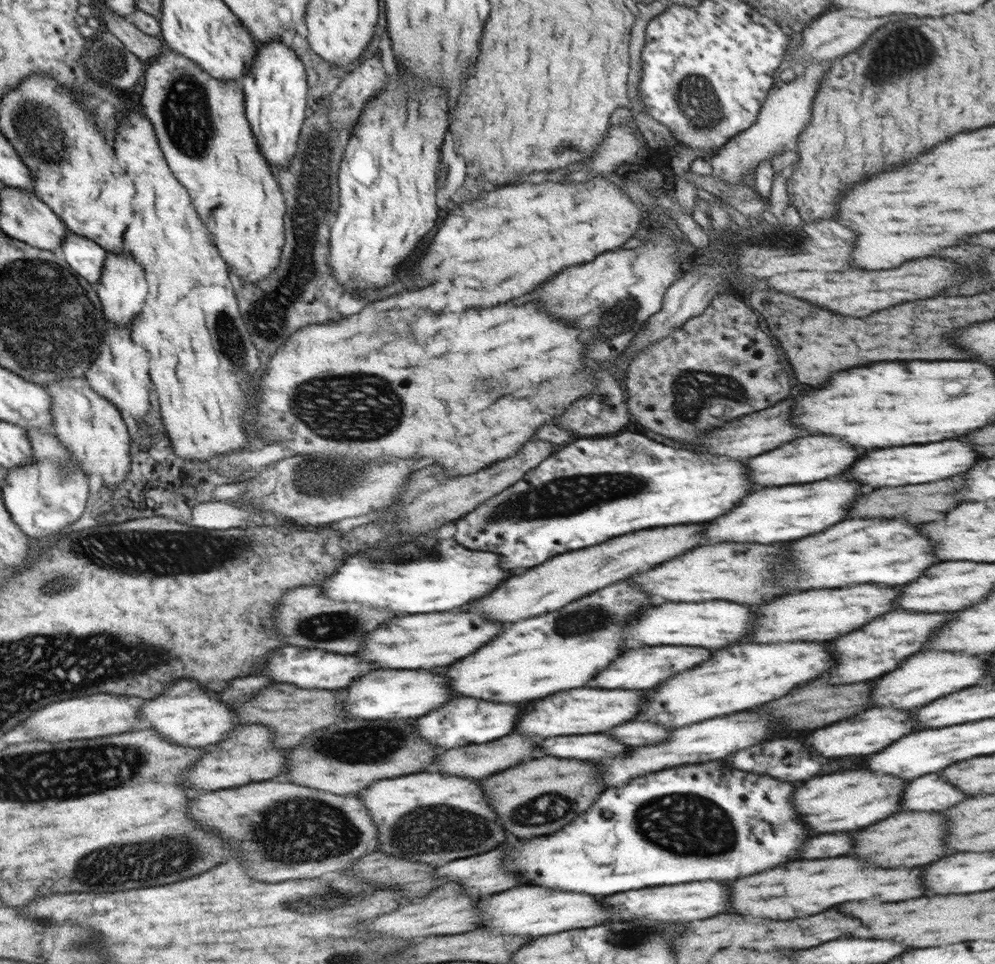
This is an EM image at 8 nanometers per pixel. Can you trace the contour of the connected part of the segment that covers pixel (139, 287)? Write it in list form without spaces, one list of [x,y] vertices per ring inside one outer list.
[[[126,250],[124,253],[108,251],[96,287],[106,320],[115,325],[130,326],[142,314],[148,298],[149,281],[133,254]]]

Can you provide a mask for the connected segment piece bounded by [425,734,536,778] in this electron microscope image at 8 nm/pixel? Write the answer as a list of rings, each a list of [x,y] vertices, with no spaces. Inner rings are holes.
[[[506,736],[506,738],[498,738],[494,742],[482,744],[482,746],[462,746],[462,748],[454,748],[454,750],[446,750],[444,754],[440,754],[430,766],[425,768],[426,772],[454,774],[454,776],[464,776],[464,778],[486,778],[492,776],[496,772],[502,772],[526,758],[534,758],[534,746],[536,742],[532,738],[526,736]]]

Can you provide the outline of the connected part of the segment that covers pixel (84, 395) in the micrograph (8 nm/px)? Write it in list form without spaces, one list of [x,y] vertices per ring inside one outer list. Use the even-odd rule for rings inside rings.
[[[85,377],[54,381],[44,388],[52,395],[53,424],[56,438],[62,442],[62,446],[66,447],[66,450],[70,451],[70,456],[78,462],[78,466],[85,470],[87,476],[92,474],[101,476],[104,487],[112,491],[118,490],[119,487],[116,487],[116,484],[120,484],[126,478],[126,472],[130,470],[130,438],[128,438],[126,424],[124,424],[117,406],[98,394]]]

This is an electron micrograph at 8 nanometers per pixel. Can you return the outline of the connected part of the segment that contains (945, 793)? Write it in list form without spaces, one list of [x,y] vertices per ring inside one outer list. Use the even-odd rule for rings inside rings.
[[[928,774],[922,778],[916,778],[906,786],[906,794],[902,796],[902,810],[946,810],[952,804],[958,804],[966,798],[960,790],[956,790],[952,784],[942,780],[938,774]]]

